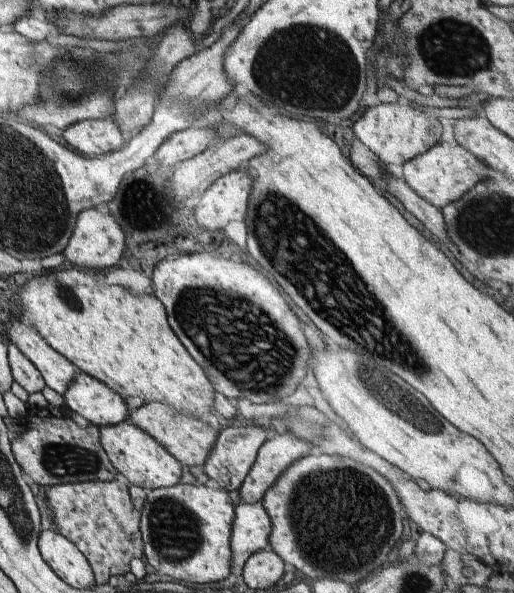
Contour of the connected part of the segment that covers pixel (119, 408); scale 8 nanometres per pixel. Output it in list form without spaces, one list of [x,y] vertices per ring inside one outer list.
[[[78,371],[63,396],[65,404],[93,426],[114,425],[128,418],[125,399],[86,372]]]

